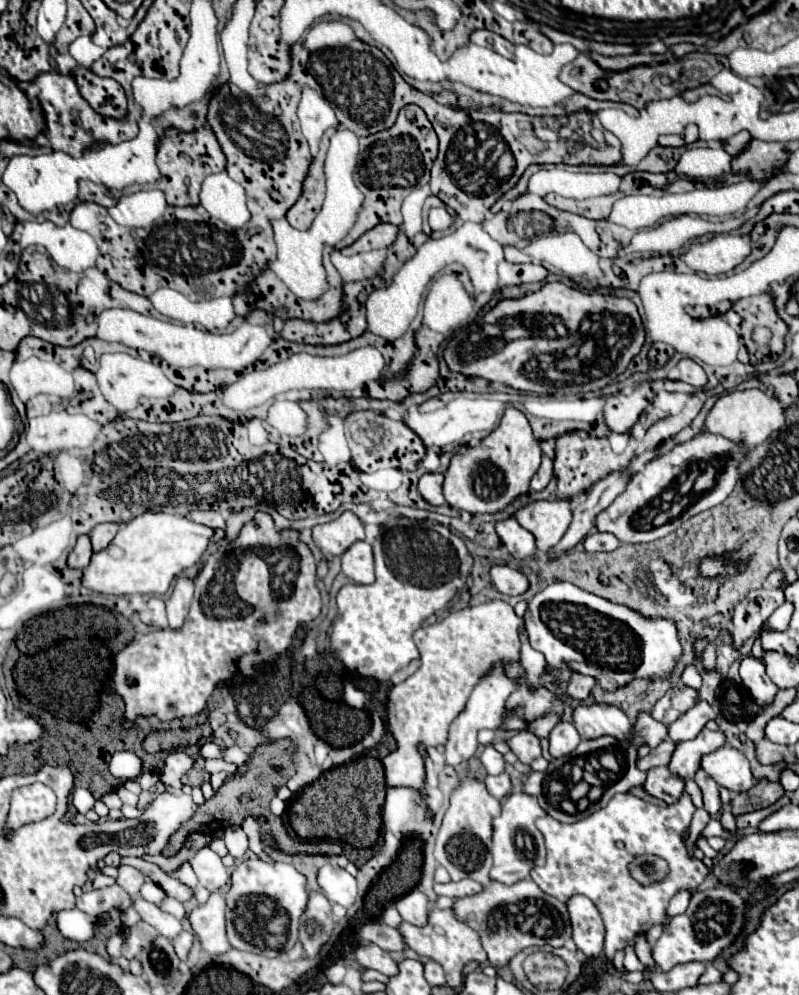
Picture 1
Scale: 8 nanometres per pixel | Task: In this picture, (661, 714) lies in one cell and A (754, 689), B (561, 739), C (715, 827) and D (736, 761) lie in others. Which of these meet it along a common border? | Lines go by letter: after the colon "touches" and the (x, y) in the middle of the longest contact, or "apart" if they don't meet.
A: apart
B: apart
C: apart
D: apart

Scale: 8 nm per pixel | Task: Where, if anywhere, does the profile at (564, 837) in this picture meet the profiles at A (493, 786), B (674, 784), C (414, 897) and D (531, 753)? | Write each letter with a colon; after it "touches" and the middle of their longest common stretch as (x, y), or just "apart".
A: apart
B: touches (676, 801)
C: apart
D: apart

